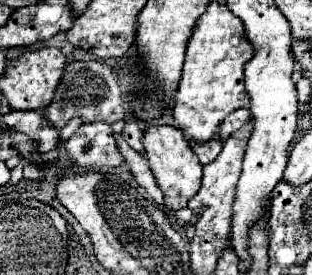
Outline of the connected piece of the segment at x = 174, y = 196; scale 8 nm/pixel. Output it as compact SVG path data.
M152 122L152 124L144 126L142 144L146 148L146 156L148 156L154 176L158 180L158 186L164 192L164 206L168 210L184 208L186 202L200 190L200 182L202 182L202 164L196 158L196 154L192 154L184 134L178 128Z

